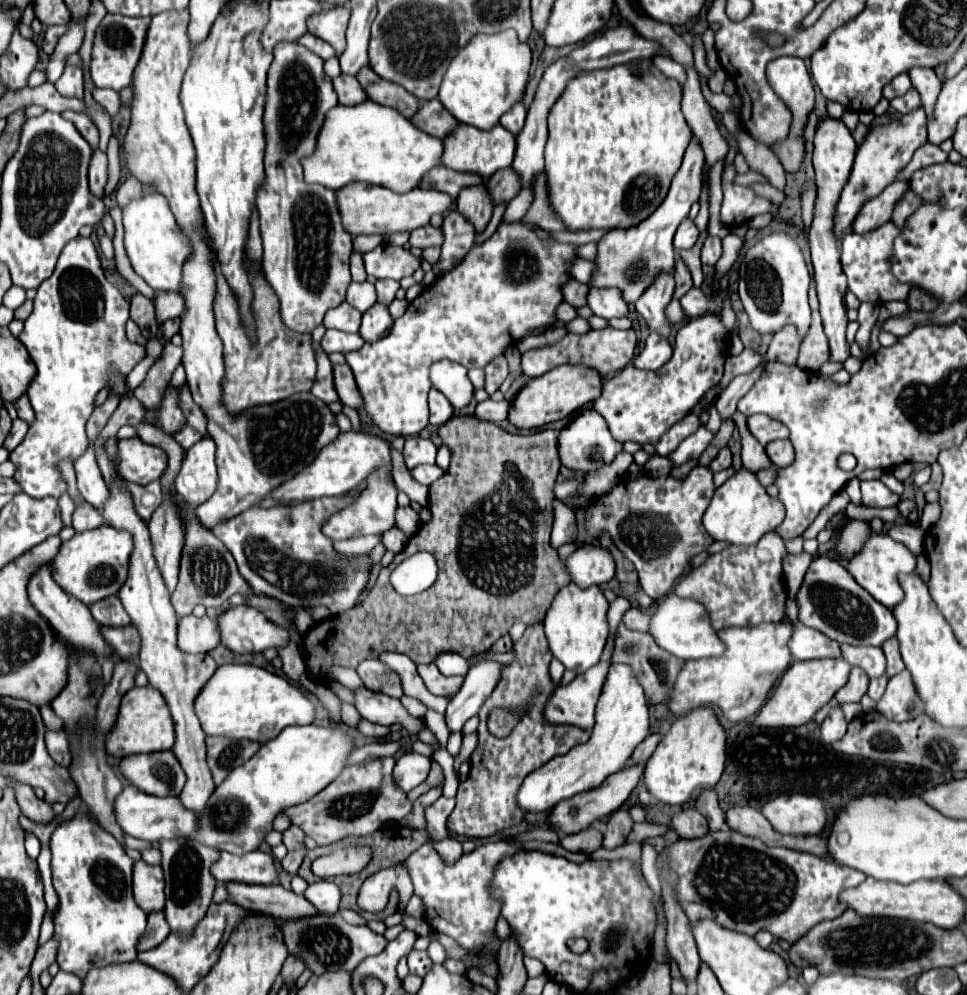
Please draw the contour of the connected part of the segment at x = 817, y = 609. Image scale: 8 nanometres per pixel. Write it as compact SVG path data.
M816 557L812 561L796 601L800 605L798 619L838 643L878 647L886 639L896 635L896 619L892 617L892 611L880 605L872 595L868 595L866 589L860 589L860 585L856 585L856 579L836 559Z

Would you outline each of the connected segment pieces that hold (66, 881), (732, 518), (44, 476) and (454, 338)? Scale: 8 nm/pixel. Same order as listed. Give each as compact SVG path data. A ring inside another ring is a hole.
M80 813L72 821L62 823L50 841L52 849L52 881L60 897L58 911L54 915L54 939L58 941L56 963L62 971L74 973L80 979L94 967L106 967L114 963L132 963L138 955L138 941L146 929L146 913L136 905L132 895L132 859L126 855L124 847L104 833L100 825L86 813Z
M740 469L736 477L730 477L722 487L716 489L706 513L704 527L714 541L726 541L730 545L756 545L766 533L776 529L784 517L784 507L780 501L770 497L764 487L758 483L756 475L748 469Z
M76 237L74 241L70 241L64 247L62 255L58 257L52 277L48 277L38 287L32 315L24 321L24 331L18 337L26 345L38 371L26 393L36 413L36 421L30 425L24 441L10 453L10 461L16 465L14 479L26 495L34 499L44 499L44 497L60 499L68 491L68 485L58 465L64 459L76 461L76 457L80 457L80 453L88 449L90 441L86 435L86 421L94 411L94 401L98 391L106 387L110 373L128 375L134 369L134 365L144 357L146 349L142 345L132 345L124 335L126 313L128 313L128 301L112 283L108 283L100 263L100 255L92 239Z
M500 223L486 243L472 247L456 269L444 273L432 287L424 289L422 297L412 301L408 311L394 321L392 331L384 339L364 343L362 349L346 355L364 401L362 409L370 421L388 435L418 435L428 425L428 391L432 387L428 369L434 361L452 359L466 369L484 369L490 359L502 355L508 345L516 345L530 329L552 325L554 309L562 301L560 285L570 279L568 263L576 257L574 249L574 245L552 241L546 231L520 223Z

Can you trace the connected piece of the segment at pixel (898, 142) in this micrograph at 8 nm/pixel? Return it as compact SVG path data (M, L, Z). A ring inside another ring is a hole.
M922 105L918 109L914 109L912 113L904 115L900 121L892 121L888 125L880 125L870 131L870 135L866 137L862 147L856 151L852 175L840 195L840 203L836 209L836 227L834 227L838 239L850 227L850 223L854 221L862 203L880 195L884 191L884 187L896 179L898 171L908 165L914 151L924 143L926 143L926 113L924 113Z

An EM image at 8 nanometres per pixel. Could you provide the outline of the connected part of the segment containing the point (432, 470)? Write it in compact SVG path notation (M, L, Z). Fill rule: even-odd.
M418 465L418 467L410 469L410 475L412 475L412 479L414 479L416 483L428 487L428 485L432 485L438 477L442 477L444 471L442 471L438 465Z

